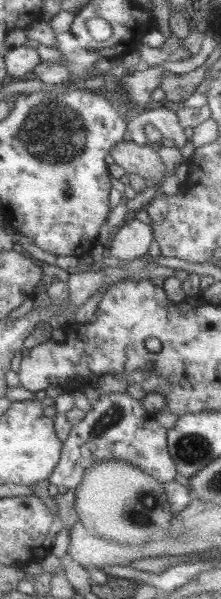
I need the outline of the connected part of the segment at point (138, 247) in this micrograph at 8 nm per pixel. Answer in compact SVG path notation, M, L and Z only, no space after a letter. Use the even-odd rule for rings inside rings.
M133 218L116 231L114 239L110 241L108 253L120 260L132 260L146 253L152 239L149 225Z

